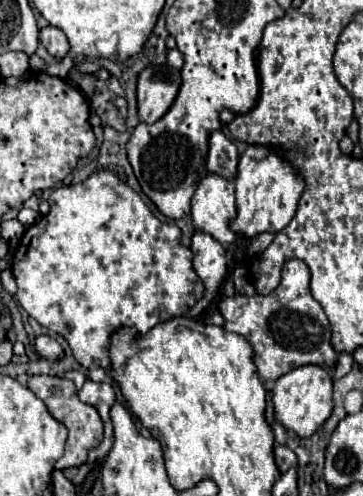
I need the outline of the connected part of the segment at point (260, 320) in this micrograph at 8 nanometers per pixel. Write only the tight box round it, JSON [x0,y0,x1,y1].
[218,259,338,381]

